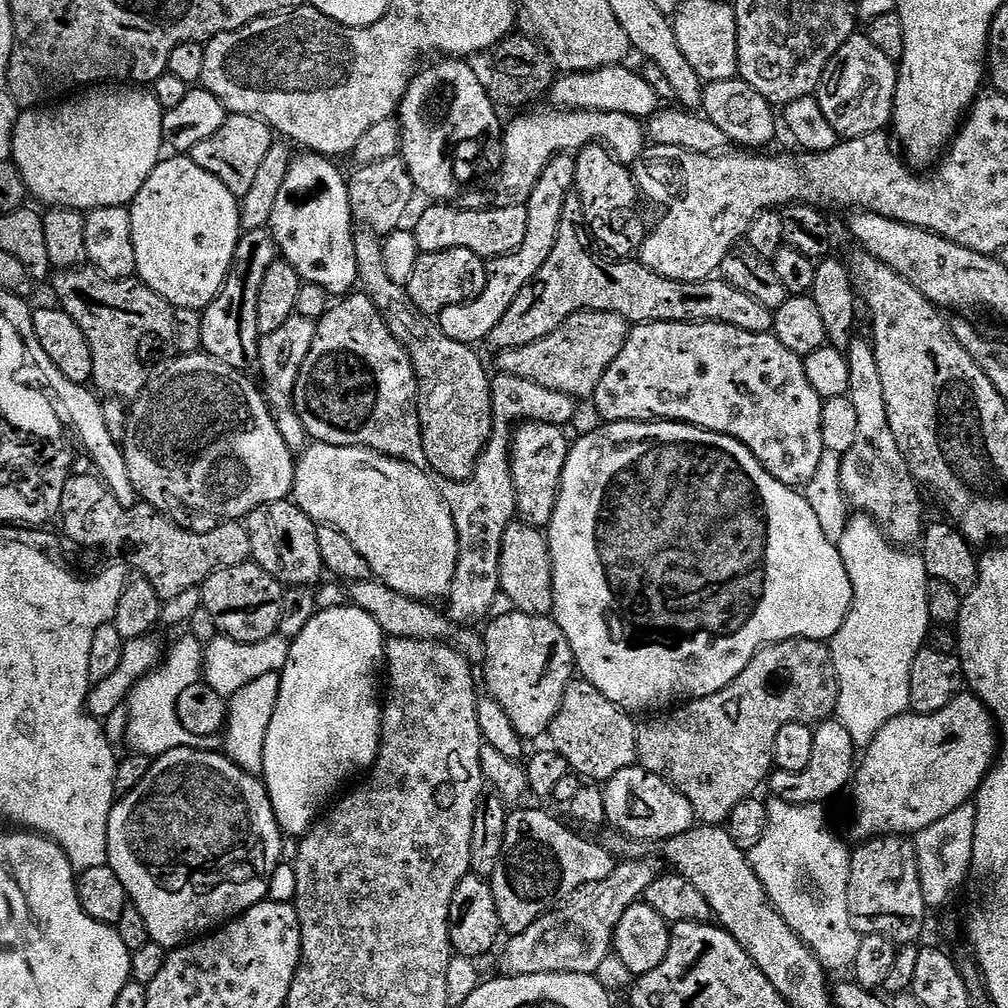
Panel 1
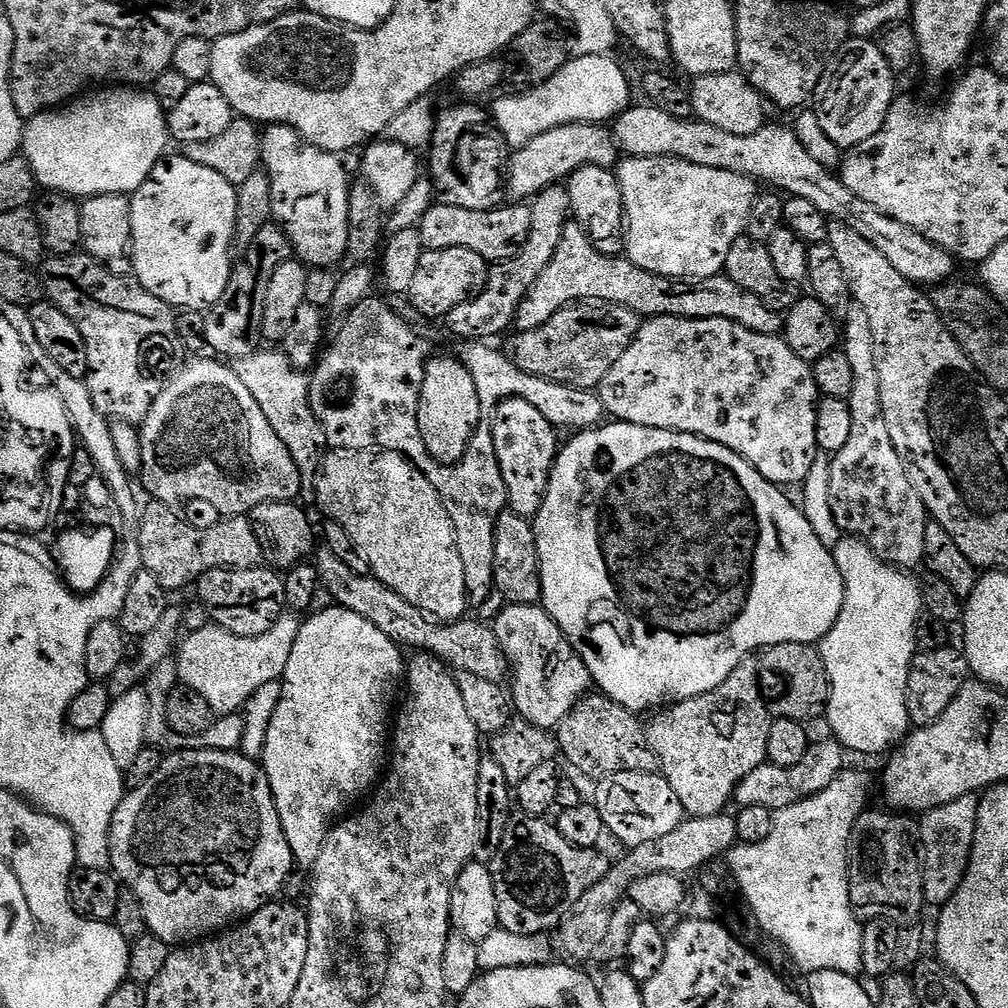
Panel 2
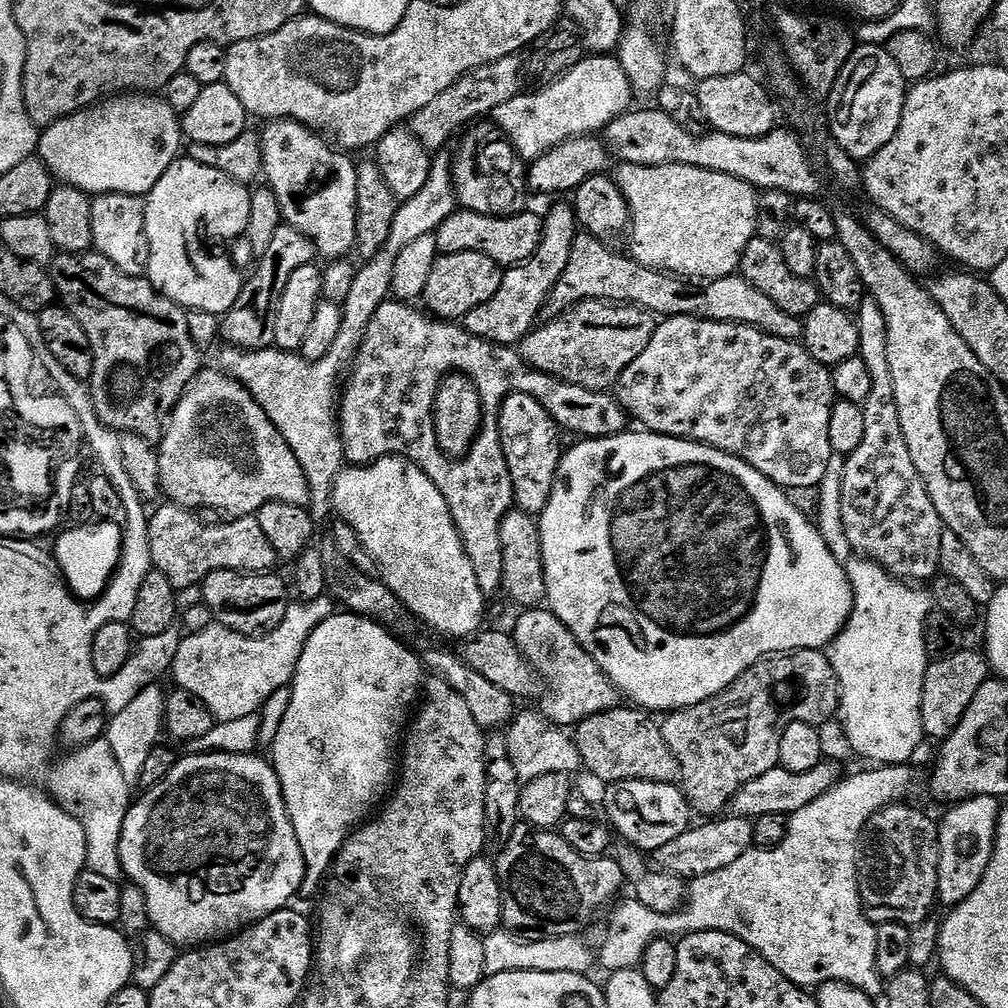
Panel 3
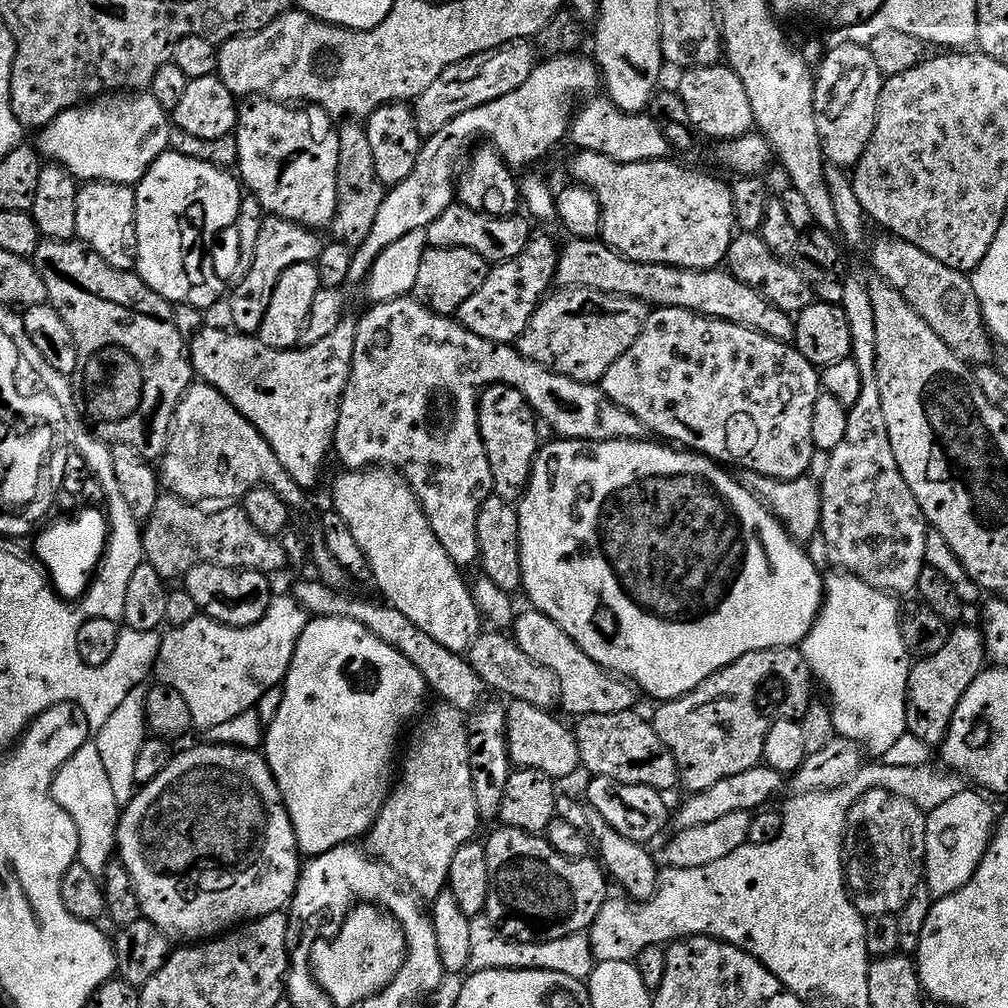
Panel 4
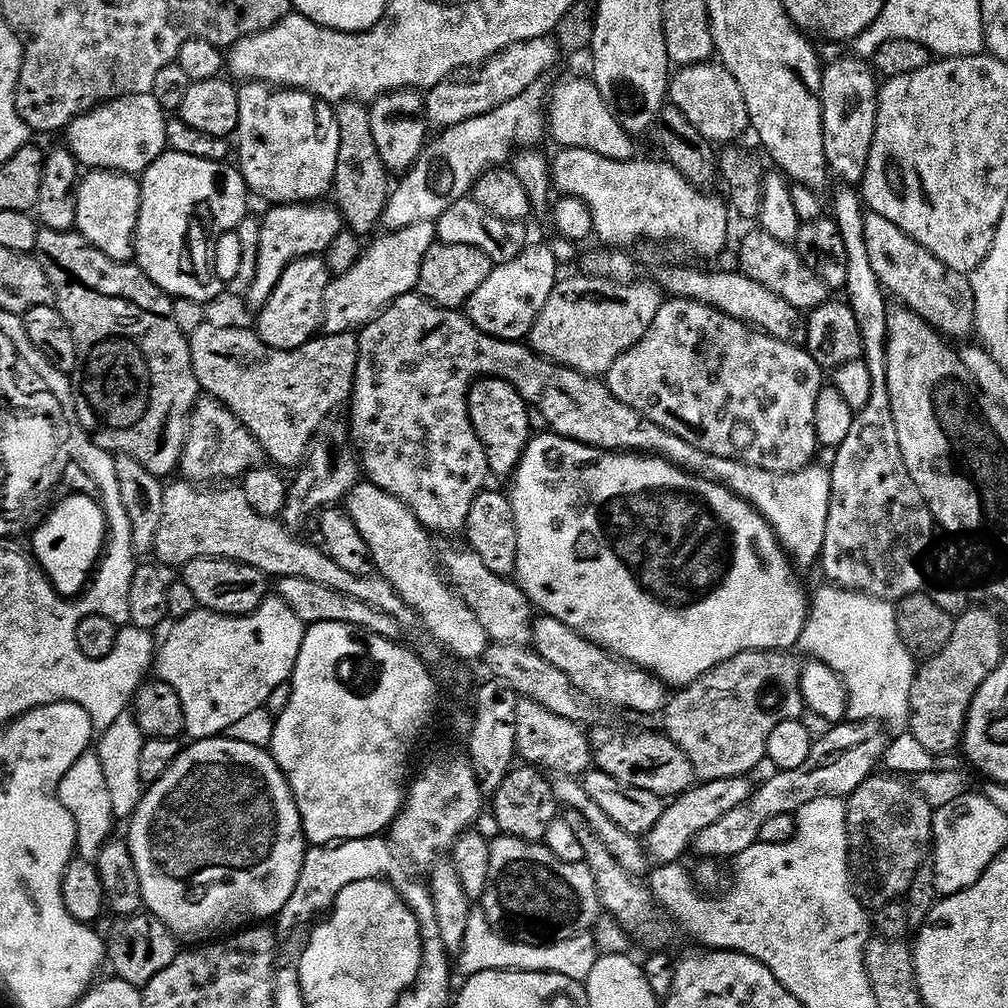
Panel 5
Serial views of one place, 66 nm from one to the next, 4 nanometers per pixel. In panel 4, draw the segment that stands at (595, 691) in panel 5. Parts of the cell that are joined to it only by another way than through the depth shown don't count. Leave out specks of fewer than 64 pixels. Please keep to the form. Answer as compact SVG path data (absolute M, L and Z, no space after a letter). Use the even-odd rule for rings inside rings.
M527 611L515 617L514 639L527 656L534 658L534 662L554 670L560 683L559 707L564 707L570 715L576 716L575 718L630 712L637 707L638 692L631 683L594 662L594 658L583 652L574 642L574 638L570 638L570 634L566 634L566 630L562 630L562 626L558 626L558 622L554 622L545 612Z

